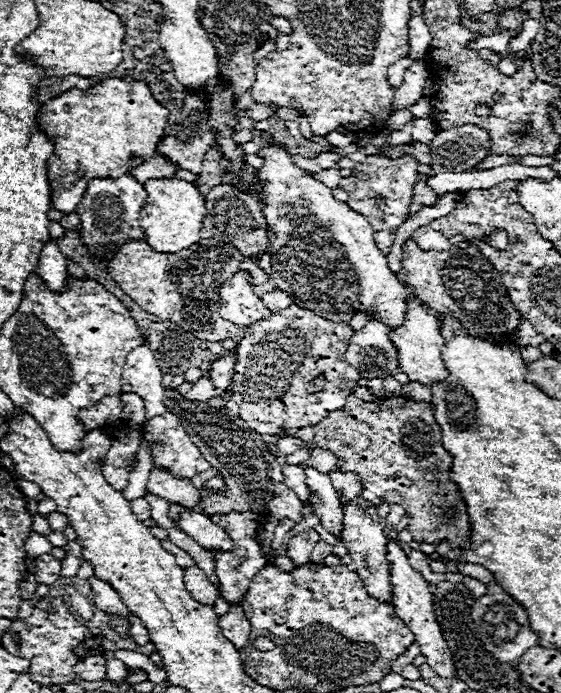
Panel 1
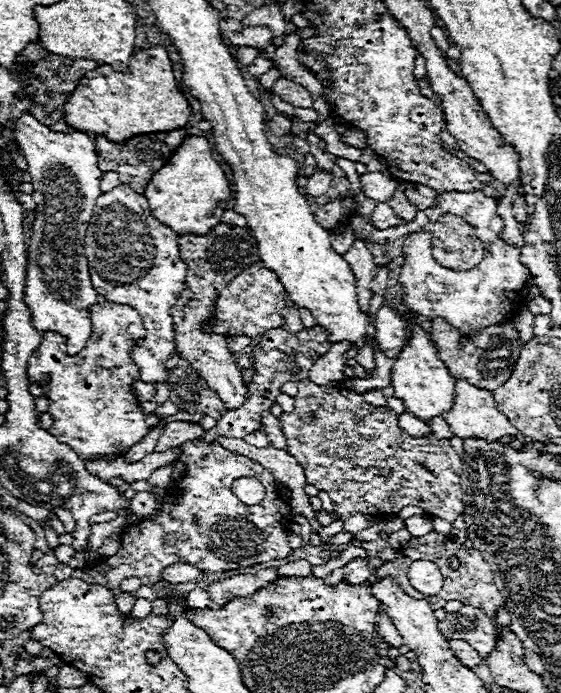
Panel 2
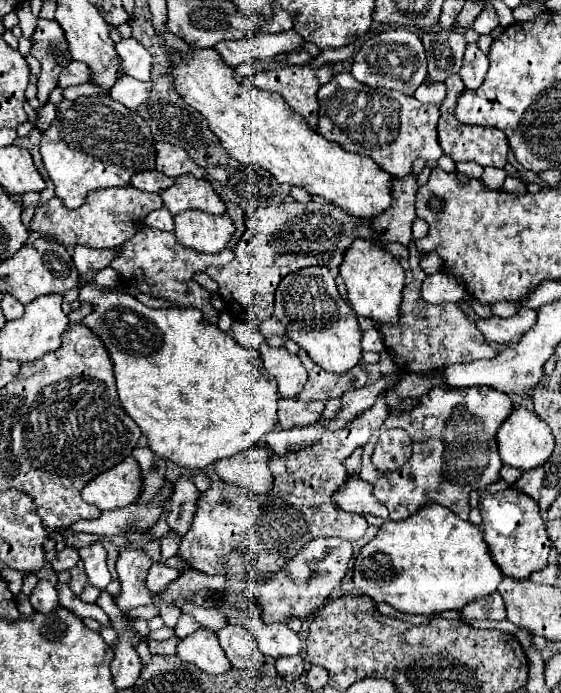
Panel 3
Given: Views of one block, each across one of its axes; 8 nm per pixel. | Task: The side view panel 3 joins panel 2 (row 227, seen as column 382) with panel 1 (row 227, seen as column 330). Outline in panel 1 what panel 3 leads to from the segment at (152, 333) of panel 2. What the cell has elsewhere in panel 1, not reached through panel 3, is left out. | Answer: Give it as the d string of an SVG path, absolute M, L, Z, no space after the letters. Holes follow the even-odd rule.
M120 176L120 178L94 178L86 192L84 192L84 198L80 202L80 206L76 206L76 214L80 216L80 240L82 244L86 246L88 254L92 256L94 264L106 272L106 264L102 262L102 254L106 252L106 256L110 258L112 254L112 246L120 246L124 244L126 240L146 240L140 224L138 224L138 218L140 218L140 210L142 206L146 204L146 190L140 182L136 182L132 176Z

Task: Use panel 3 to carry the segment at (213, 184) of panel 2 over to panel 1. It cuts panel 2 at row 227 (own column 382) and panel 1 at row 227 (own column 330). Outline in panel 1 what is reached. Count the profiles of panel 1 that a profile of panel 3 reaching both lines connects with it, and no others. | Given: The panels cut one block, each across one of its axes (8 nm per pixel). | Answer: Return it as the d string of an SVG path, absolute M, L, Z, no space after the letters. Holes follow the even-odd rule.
M152 178L144 182L144 188L148 192L148 202L140 212L140 226L146 234L146 242L156 252L180 252L196 244L200 240L202 218L206 212L204 194L198 186L178 178Z

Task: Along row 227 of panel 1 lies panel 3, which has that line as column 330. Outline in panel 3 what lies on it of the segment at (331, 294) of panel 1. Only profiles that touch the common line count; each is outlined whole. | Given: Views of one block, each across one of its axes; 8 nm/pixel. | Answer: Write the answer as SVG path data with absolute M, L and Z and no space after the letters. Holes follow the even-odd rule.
M308 266L288 274L278 290L274 302L276 318L286 326L286 336L294 340L308 356L328 372L348 372L362 358L362 332L356 312L340 298L336 278L328 266Z

